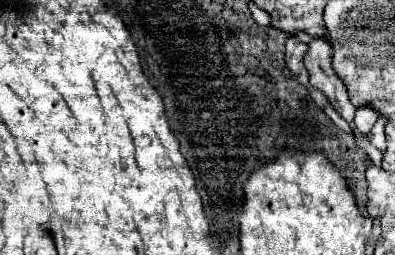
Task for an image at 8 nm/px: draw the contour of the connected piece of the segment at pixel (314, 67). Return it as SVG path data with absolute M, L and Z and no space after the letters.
M315 37L309 43L309 51L305 55L305 67L309 71L309 83L329 97L331 105L339 111L339 115L343 119L353 123L355 107L351 105L351 101L347 97L347 89L345 89L343 81L339 79L339 75L331 67L331 57L333 57L333 51L331 51L331 45L327 39Z

